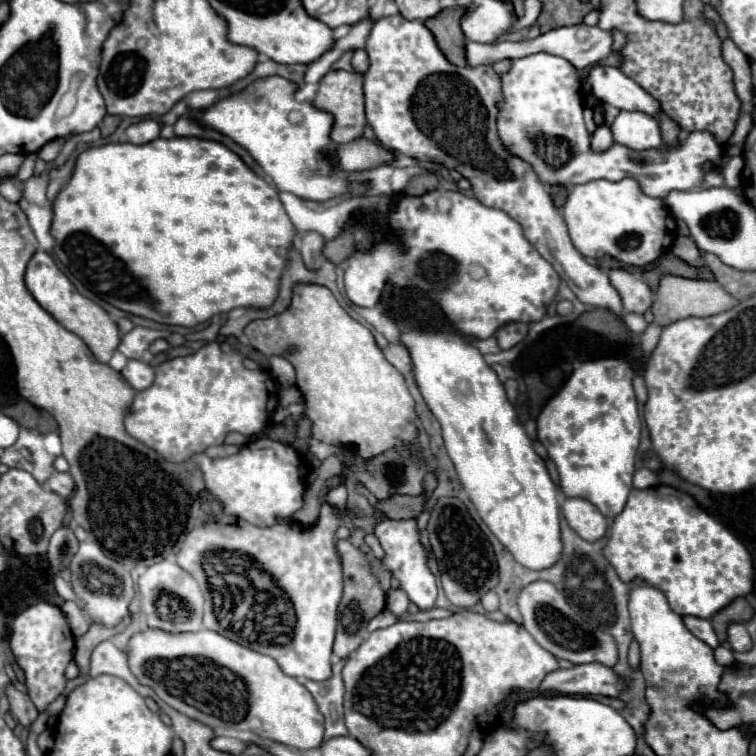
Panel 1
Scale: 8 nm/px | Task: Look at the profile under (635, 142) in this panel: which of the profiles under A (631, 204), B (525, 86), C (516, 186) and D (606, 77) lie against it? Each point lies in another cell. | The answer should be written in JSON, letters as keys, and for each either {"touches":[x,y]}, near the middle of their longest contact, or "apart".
{"A":"apart","B":{"touches":[636,149]},"C":"apart","D":{"touches":[639,111]}}

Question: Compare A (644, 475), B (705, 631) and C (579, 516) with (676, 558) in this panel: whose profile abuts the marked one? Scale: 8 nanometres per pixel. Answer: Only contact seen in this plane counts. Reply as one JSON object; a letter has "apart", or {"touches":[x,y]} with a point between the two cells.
{"A":{"touches":[646,487]},"B":{"touches":[696,616]},"C":{"touches":[608,528]}}

